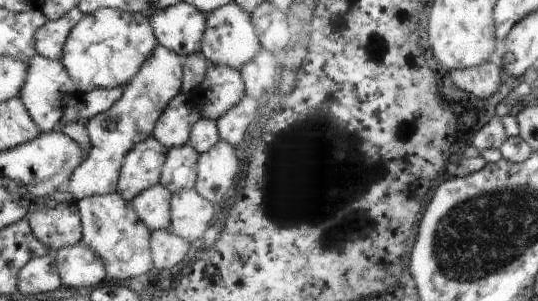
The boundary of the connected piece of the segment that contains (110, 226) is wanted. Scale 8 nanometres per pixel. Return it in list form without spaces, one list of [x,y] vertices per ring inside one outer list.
[[[116,191],[106,195],[85,197],[78,201],[78,205],[82,211],[83,243],[103,259],[103,265],[107,271],[105,280],[131,281],[133,278],[139,279],[143,273],[153,271],[152,230],[139,218],[132,201],[128,201]]]

